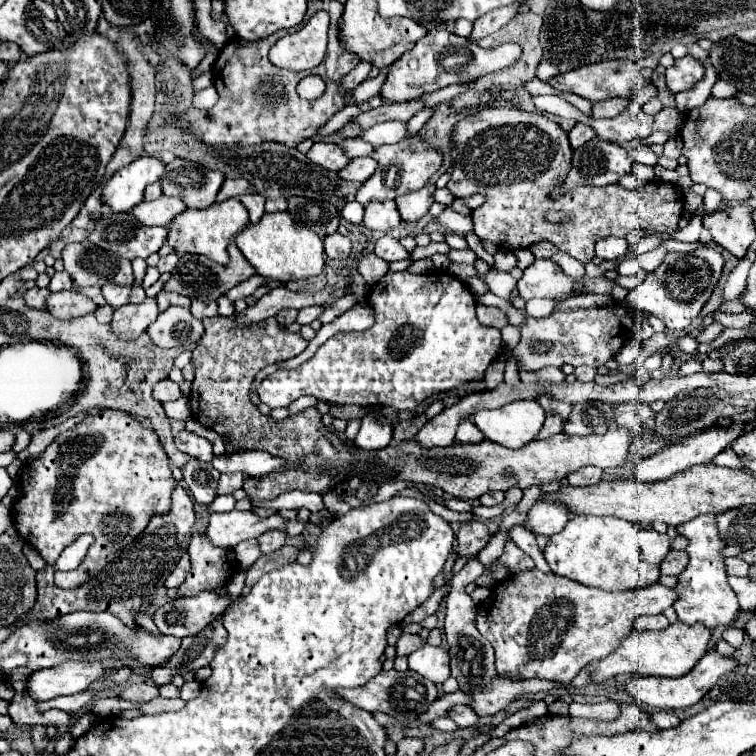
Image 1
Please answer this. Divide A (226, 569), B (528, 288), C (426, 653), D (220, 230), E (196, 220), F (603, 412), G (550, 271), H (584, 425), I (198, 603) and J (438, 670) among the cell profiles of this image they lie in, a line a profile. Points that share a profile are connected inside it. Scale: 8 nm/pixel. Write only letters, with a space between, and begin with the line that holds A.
A
B G
C J
D E
F H
I

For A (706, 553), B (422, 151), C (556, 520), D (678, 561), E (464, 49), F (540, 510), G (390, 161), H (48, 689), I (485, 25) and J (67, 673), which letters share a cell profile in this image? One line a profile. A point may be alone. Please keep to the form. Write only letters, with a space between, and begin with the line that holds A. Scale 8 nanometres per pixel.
A
B G
C F
D
E
H J
I

